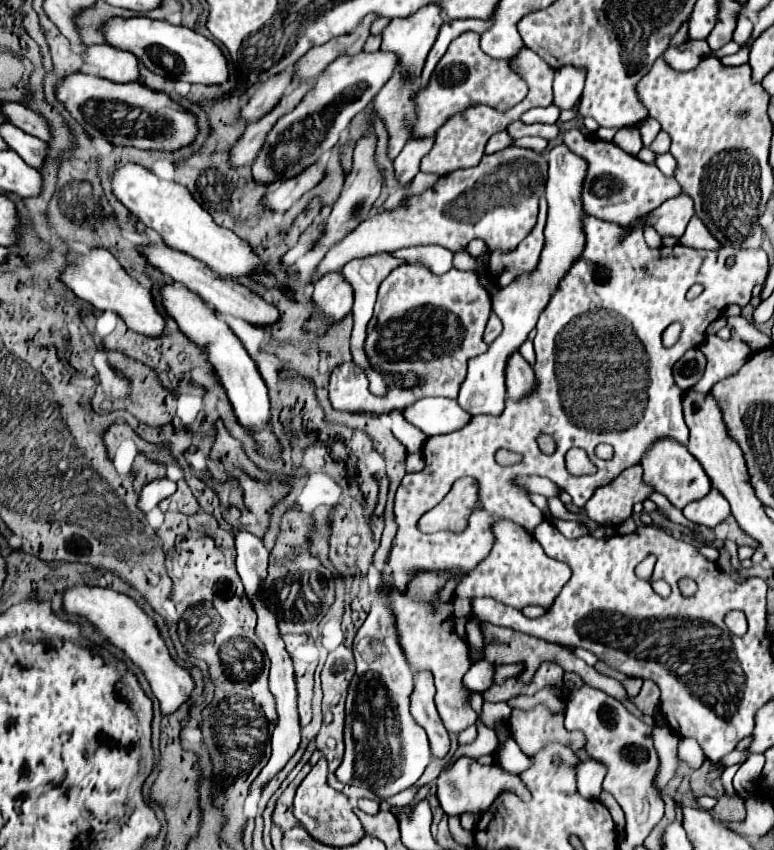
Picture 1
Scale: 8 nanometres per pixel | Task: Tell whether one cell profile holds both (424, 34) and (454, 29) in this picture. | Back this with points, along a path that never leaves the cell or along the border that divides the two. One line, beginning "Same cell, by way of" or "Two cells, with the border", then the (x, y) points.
Two cells, with the border (420, 80), (429, 51), (433, 48), (439, 34), (439, 29), (445, 19)

